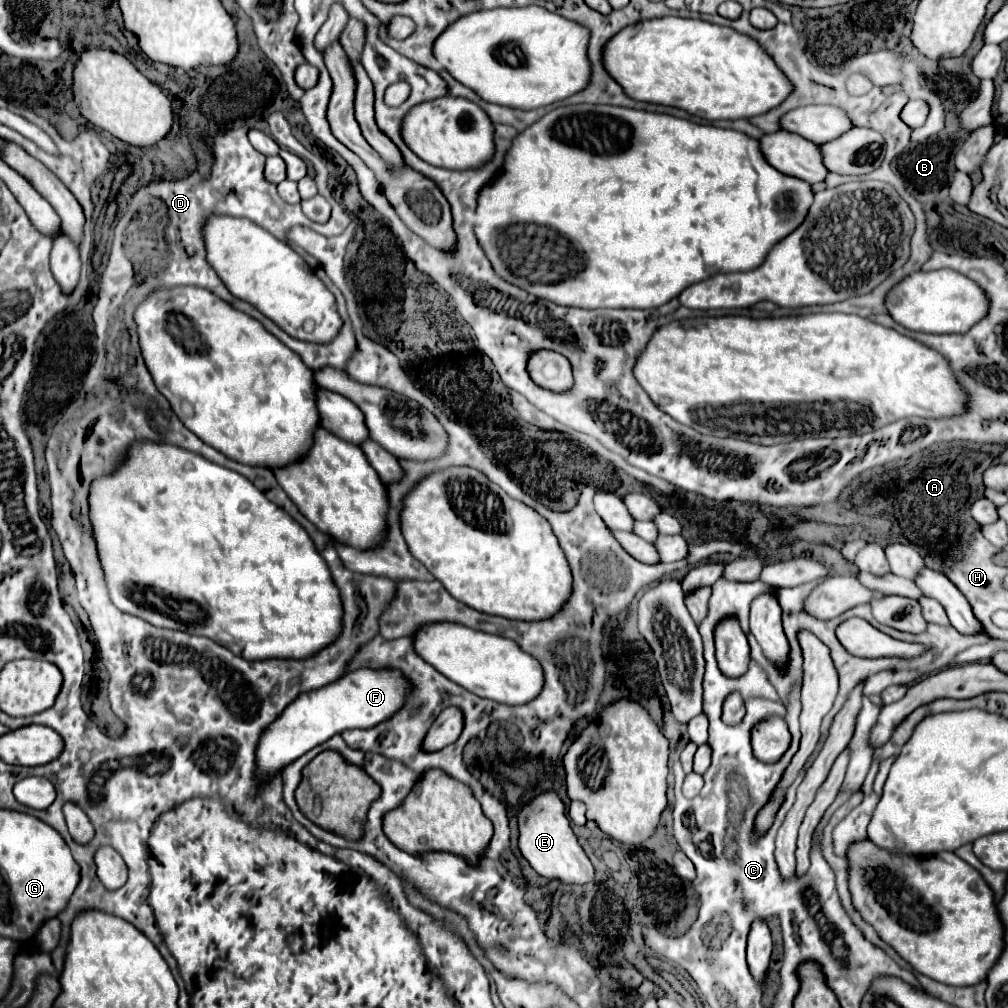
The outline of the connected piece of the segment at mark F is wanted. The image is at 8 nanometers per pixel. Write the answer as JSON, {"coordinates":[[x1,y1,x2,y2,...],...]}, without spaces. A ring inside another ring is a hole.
{"coordinates":[[354,670,336,680,336,684,328,684,328,688,318,688,316,692,306,692,284,710,280,720,272,722,264,730,256,750,258,762,258,778,264,780,274,776,284,768,284,764,294,762,304,752,322,744,324,740,340,734,344,730,354,728,372,728,384,720,388,720,400,704,404,704,410,692,410,684,404,682,400,672,396,670]]}

